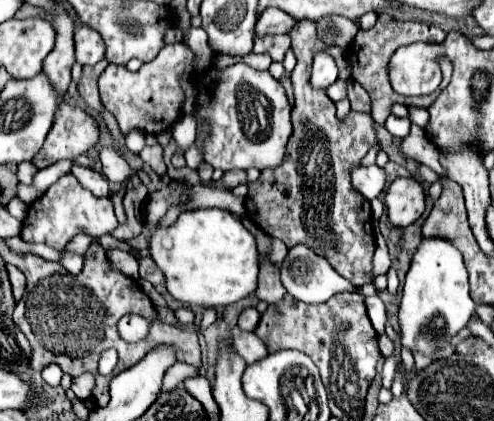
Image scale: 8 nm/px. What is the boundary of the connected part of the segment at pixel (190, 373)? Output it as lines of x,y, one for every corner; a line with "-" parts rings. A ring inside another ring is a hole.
175,363
175,365
171,365
171,367
167,369
159,393
173,391
181,381
185,381
185,379
189,379
189,377
197,377
197,375
199,375
199,373
195,373
195,367
185,365
185,363

